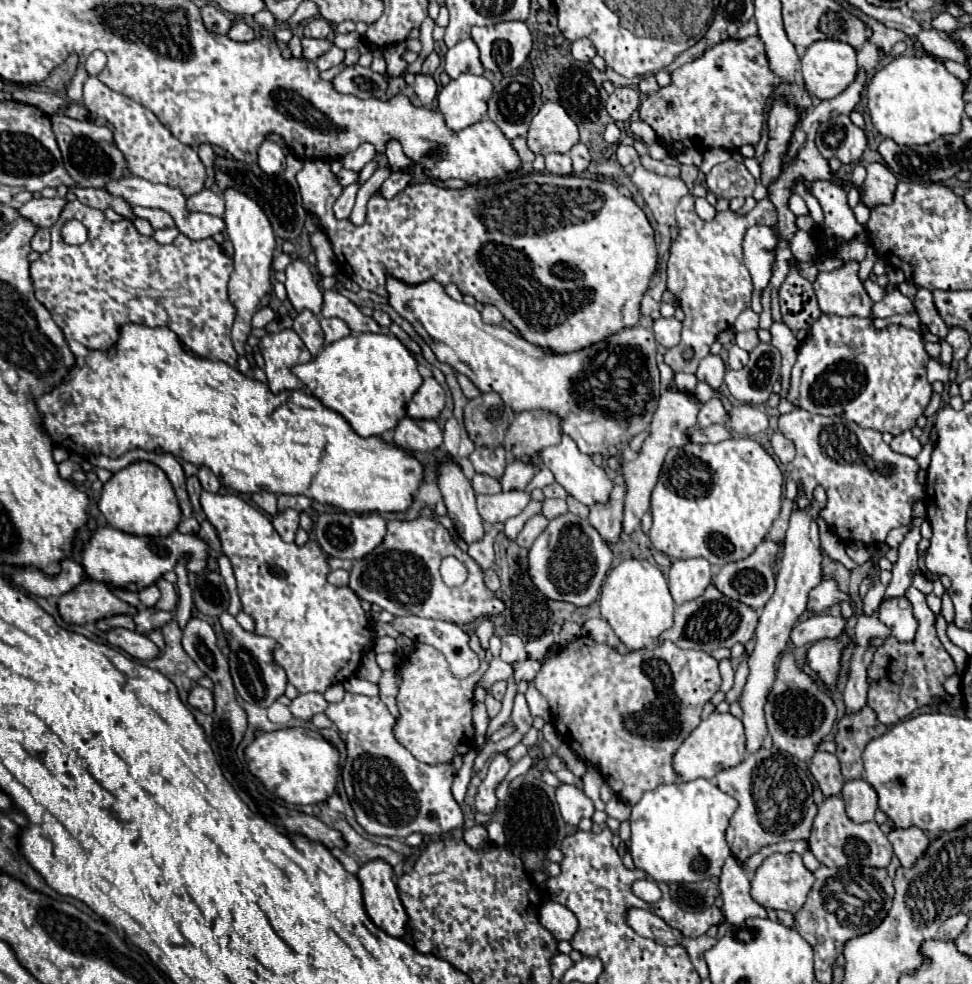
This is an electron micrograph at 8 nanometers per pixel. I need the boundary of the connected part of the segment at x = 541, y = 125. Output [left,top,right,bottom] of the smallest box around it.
[528,102,578,154]

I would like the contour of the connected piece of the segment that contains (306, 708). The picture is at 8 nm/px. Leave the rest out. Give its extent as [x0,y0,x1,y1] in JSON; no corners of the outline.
[290,694,328,720]

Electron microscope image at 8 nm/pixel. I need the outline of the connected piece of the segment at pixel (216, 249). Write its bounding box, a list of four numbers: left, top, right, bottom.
[30,200,238,366]

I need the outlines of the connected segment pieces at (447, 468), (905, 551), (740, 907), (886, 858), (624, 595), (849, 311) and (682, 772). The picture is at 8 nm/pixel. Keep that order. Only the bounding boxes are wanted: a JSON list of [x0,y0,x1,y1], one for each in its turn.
[[438,462,484,542],[884,502,924,600],[720,856,768,926],[808,796,894,868],[600,560,674,650],[814,260,872,316],[672,712,746,780]]

